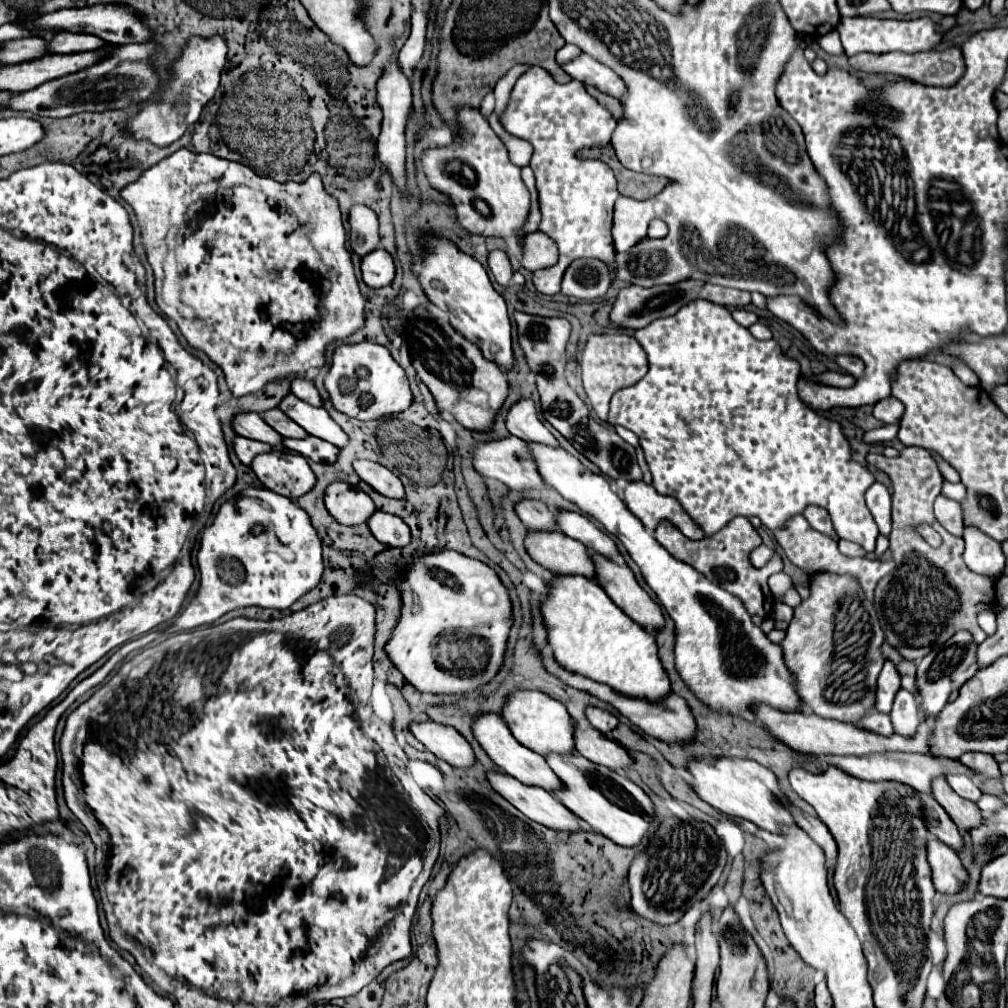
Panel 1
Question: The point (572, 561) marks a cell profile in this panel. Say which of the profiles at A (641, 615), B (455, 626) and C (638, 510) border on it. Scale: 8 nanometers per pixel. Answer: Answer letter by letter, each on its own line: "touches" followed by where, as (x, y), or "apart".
A: touches (591, 563)
B: apart
C: apart

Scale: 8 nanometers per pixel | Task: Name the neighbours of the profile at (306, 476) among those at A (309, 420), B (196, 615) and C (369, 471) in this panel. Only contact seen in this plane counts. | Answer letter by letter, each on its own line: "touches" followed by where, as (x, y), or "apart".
A: apart
B: touches (278, 493)
C: apart

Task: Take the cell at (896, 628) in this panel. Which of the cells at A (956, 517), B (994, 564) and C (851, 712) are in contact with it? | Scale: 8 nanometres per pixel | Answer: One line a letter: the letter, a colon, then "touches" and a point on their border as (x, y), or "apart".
A: touches (940, 523)
B: touches (968, 567)
C: touches (879, 620)

